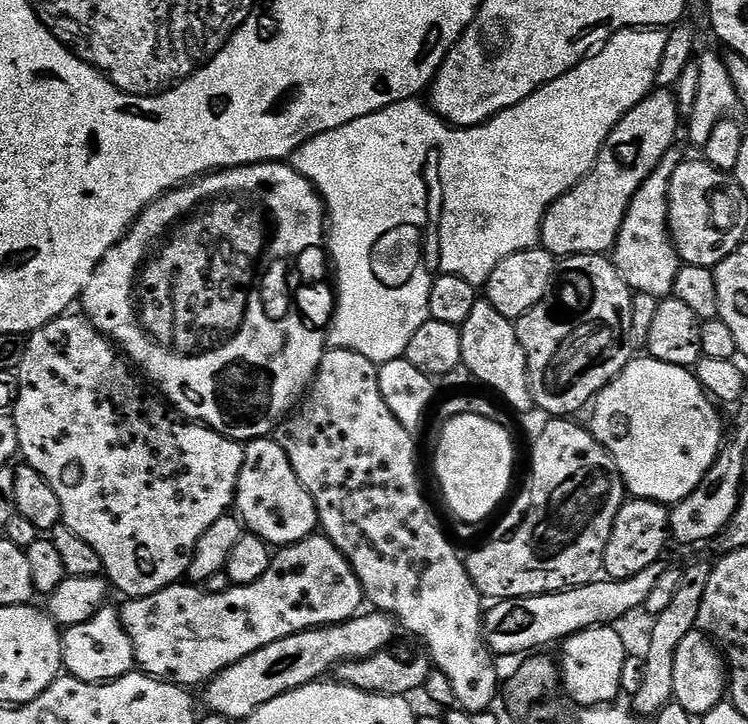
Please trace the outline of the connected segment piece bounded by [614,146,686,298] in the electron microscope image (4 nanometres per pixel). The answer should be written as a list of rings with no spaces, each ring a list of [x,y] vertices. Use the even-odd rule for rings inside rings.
[[[673,146],[666,158],[658,162],[650,178],[642,182],[626,210],[626,218],[622,218],[614,249],[614,263],[633,293],[641,292],[657,298],[672,296],[674,278],[682,266],[682,261],[669,232],[668,195],[674,170],[685,160],[685,154],[679,152],[679,147]]]

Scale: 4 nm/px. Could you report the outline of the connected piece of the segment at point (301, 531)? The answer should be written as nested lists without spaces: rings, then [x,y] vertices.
[[[275,438],[249,440],[244,444],[244,461],[238,474],[238,486],[234,501],[245,529],[251,535],[262,538],[270,546],[287,546],[307,541],[307,536],[318,528],[318,509],[314,498],[298,482],[286,450],[278,446]]]

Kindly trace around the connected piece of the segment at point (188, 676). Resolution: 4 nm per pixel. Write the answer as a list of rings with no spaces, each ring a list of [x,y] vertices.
[[[181,582],[179,584],[171,584],[170,587],[158,590],[149,596],[128,598],[123,602],[125,603],[124,608],[121,607],[119,609],[119,614],[126,634],[130,634],[130,642],[134,646],[134,654],[136,655],[139,671],[149,676],[155,676],[157,680],[166,680],[169,684],[181,686],[193,686],[192,684],[204,686],[207,685],[209,680],[214,679],[219,672],[234,666],[234,662],[242,662],[242,658],[254,654],[254,650],[256,650],[256,588],[250,588],[249,584],[231,586],[224,593],[210,593],[205,591],[203,587],[191,582]]]

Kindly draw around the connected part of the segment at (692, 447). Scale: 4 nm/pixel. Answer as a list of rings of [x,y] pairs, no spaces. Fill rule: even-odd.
[[[632,359],[621,372],[609,379],[608,385],[596,395],[590,405],[592,417],[586,420],[586,427],[614,458],[625,489],[635,499],[656,500],[665,506],[675,506],[700,485],[702,478],[706,478],[720,456],[726,435],[720,429],[717,405],[689,369],[670,366],[670,362],[643,359]]]

